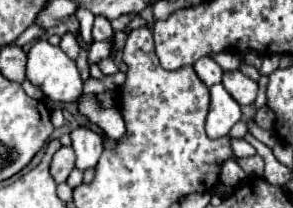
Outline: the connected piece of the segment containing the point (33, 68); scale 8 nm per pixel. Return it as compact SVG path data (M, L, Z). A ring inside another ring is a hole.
M36 39L28 53L26 79L40 87L52 101L76 101L82 93L82 79L76 63L46 39Z

